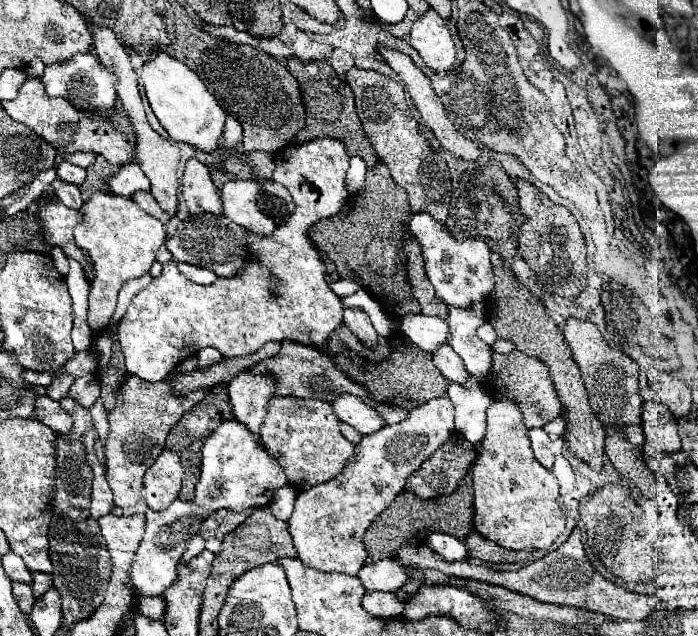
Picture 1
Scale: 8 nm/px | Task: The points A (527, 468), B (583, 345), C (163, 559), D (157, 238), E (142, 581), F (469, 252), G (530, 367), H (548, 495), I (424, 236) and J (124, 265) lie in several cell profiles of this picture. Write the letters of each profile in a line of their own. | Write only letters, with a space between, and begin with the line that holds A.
A H
B
C E
D J
F I
G

